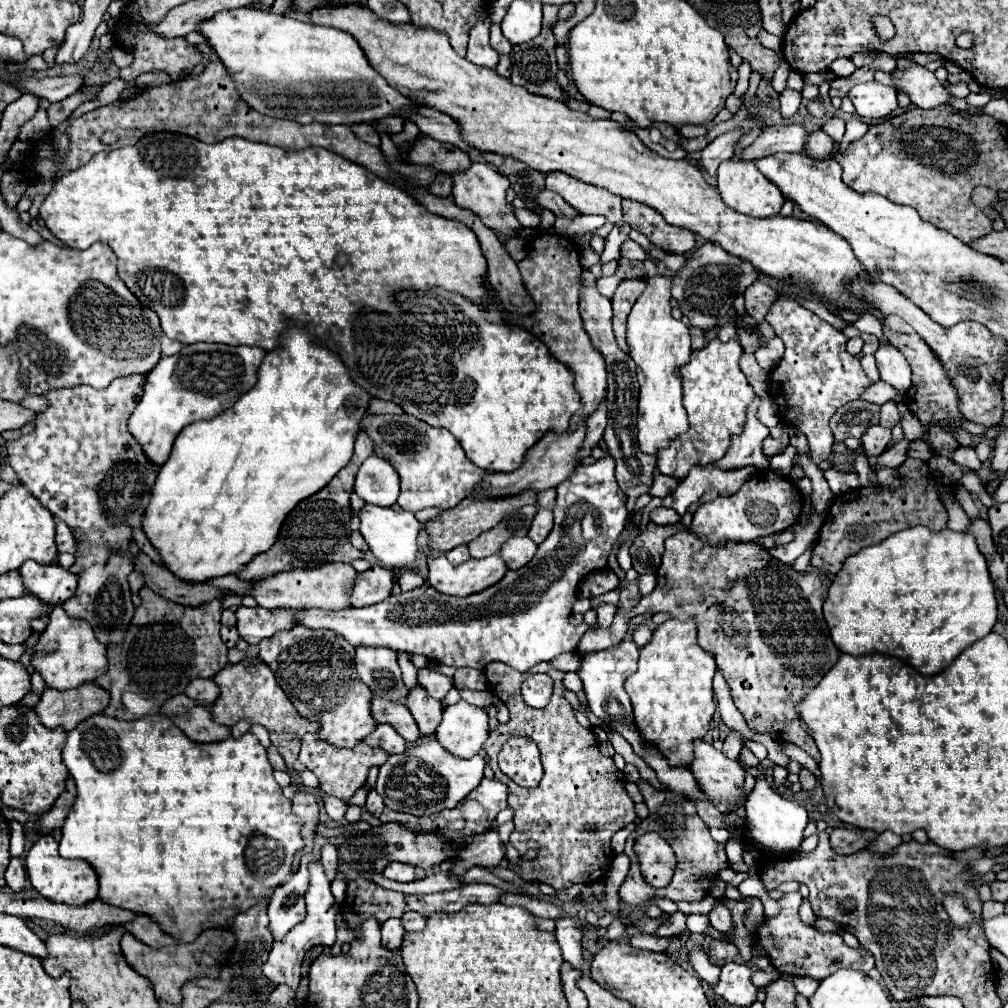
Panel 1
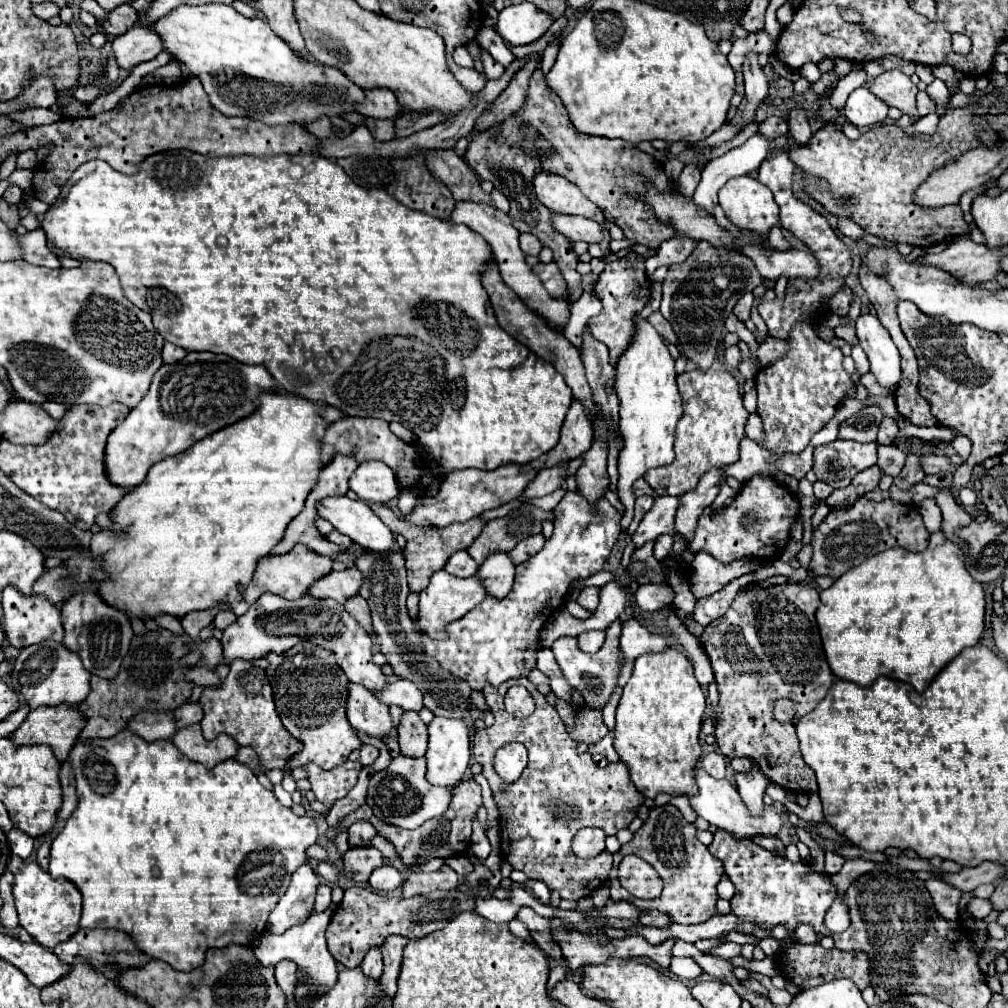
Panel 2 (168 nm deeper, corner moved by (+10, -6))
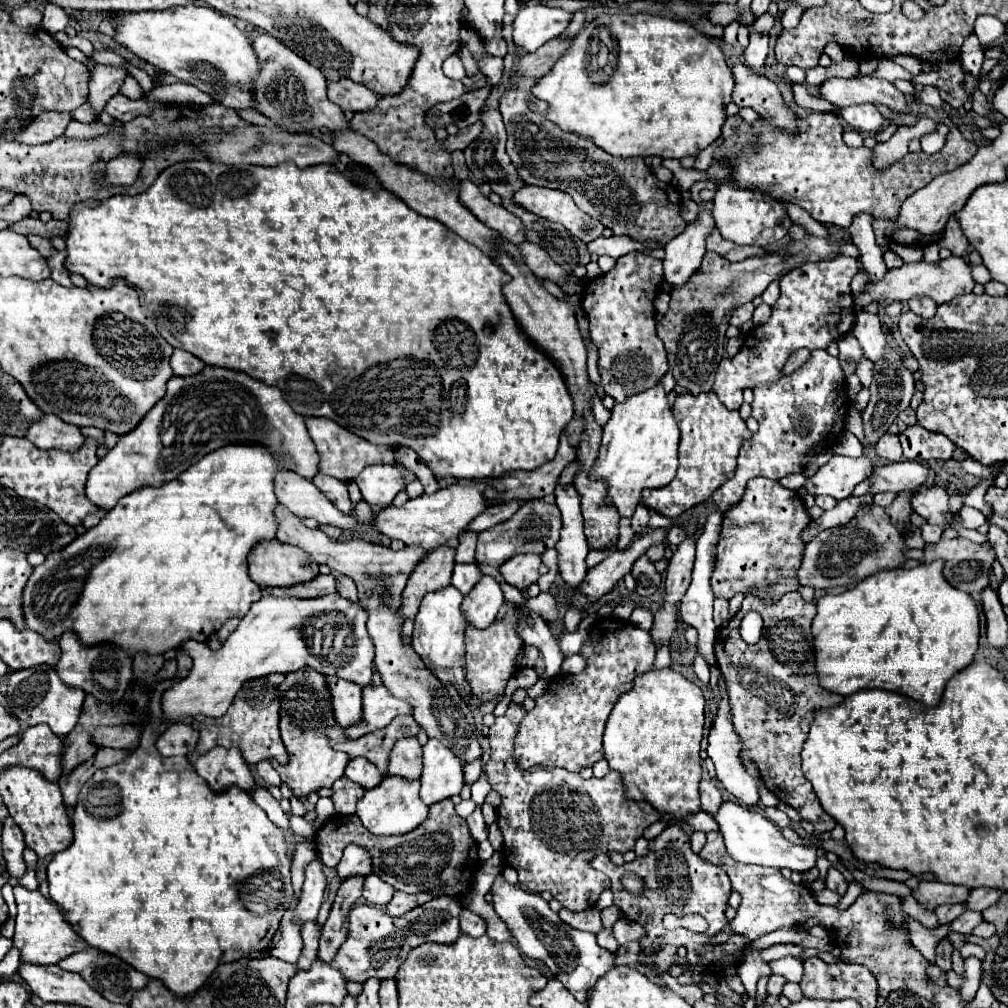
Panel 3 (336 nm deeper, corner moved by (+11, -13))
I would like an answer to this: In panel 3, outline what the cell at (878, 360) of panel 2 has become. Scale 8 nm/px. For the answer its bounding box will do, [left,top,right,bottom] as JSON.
[852,313,886,361]

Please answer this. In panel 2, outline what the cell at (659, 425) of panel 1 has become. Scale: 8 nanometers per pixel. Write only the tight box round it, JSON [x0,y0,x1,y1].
[615,316,683,510]

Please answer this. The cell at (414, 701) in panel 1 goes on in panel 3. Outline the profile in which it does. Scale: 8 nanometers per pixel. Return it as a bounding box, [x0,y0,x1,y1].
[388,737,422,779]

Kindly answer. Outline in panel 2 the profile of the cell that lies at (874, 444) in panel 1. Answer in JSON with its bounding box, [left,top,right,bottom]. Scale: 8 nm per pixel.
[813,440,877,488]

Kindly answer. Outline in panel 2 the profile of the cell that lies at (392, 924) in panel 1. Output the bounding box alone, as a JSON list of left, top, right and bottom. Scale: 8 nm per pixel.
[361,948,383,980]

